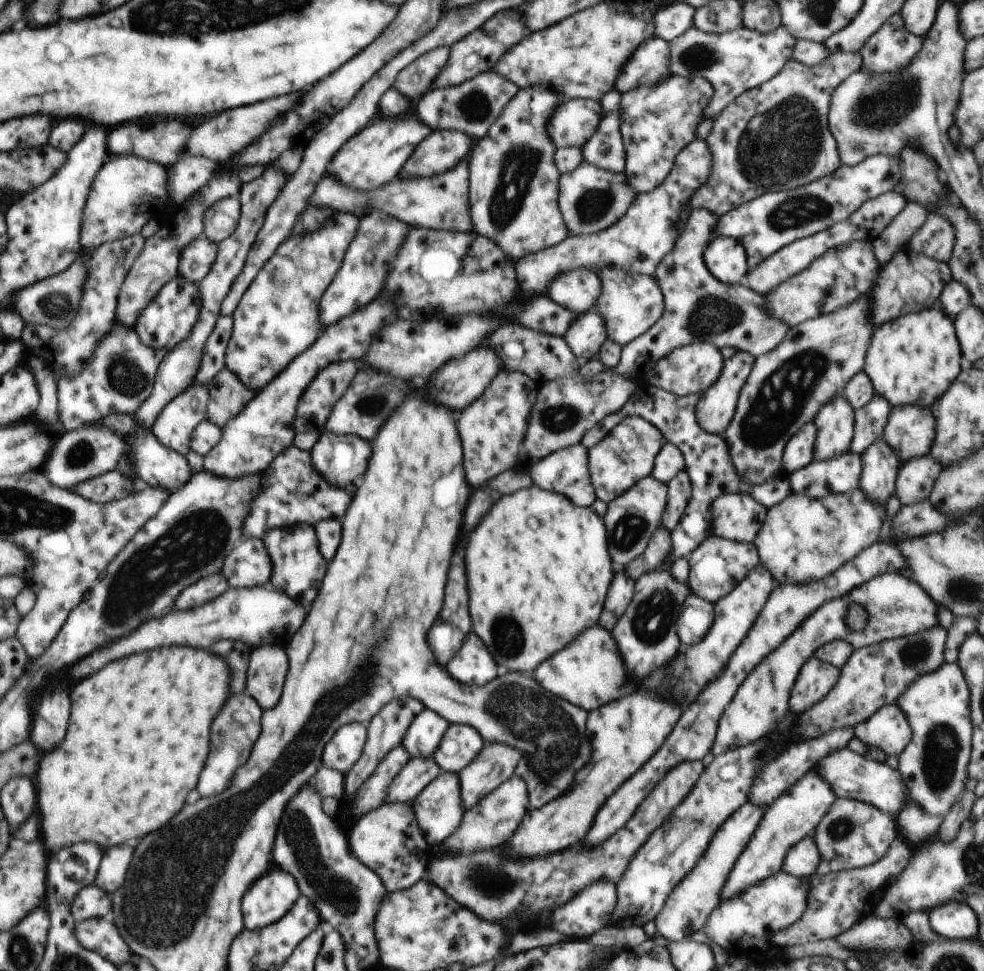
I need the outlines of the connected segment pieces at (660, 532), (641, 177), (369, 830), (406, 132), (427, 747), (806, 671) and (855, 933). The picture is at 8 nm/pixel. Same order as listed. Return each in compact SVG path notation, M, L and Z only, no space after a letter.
M663 525L654 530L641 556L636 556L626 567L625 572L636 581L643 575L658 569L664 558L671 554L671 534Z
M669 75L656 86L642 86L621 94L620 132L626 152L625 176L636 192L652 192L666 180L674 158L695 139L698 124L713 96L710 82L701 77Z
M396 802L384 804L369 814L352 821L348 834L348 846L358 862L368 866L380 876L387 893L394 890L406 890L416 884L427 870L428 860L432 856L432 846L426 842L416 824L413 806L410 803Z
M378 118L370 124L370 128L360 130L352 136L336 154L336 160L328 164L330 176L340 180L352 190L376 190L390 180L394 180L400 172L400 166L408 160L414 146L418 146L426 136L430 136L430 128L419 119Z
M422 710L406 730L401 743L402 748L410 754L410 758L430 758L438 749L448 726L449 723L436 712Z
M811 657L798 672L788 700L789 713L803 714L823 700L838 682L840 670L828 662Z
M870 916L862 922L858 922L852 930L840 934L836 938L840 942L840 946L844 948L870 948L870 946L878 946L882 949L900 949L904 950L909 947L914 940L912 932L901 922L896 920L880 920L875 916Z

